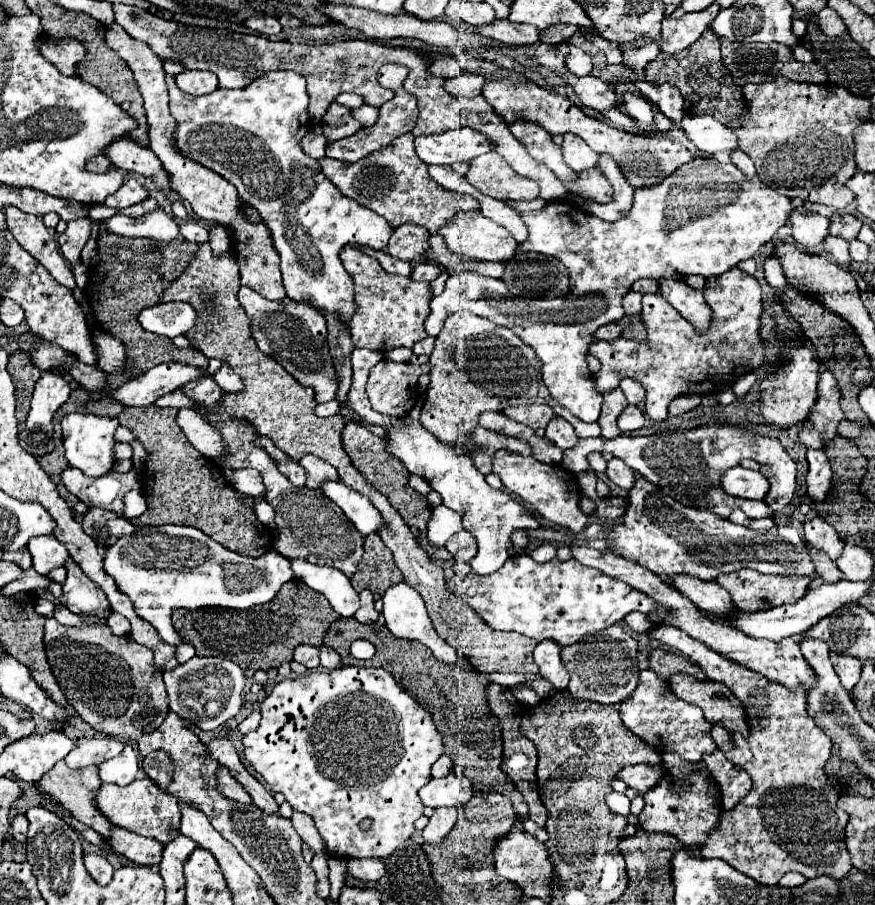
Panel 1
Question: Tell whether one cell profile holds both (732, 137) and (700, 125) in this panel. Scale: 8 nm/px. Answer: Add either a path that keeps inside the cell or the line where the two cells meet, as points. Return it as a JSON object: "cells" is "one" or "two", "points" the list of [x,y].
{"cells":"one","points":[[702,135]]}

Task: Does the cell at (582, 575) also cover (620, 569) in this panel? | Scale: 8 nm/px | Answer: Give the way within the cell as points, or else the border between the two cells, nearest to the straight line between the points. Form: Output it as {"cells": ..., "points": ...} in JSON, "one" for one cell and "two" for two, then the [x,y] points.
{"cells":"two","points":[[573,557],[580,564],[597,568],[600,572],[610,576],[610,578],[621,580],[633,586],[636,590],[640,590],[640,592],[650,596]]}

